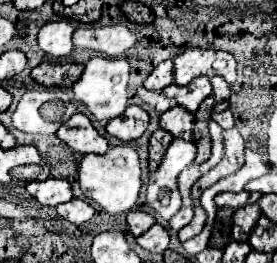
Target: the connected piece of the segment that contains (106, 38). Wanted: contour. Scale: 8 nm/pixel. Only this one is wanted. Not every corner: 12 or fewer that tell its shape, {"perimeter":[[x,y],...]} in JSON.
{"perimeter":[[126,26],[74,32],[76,48],[118,58],[138,42]]}

